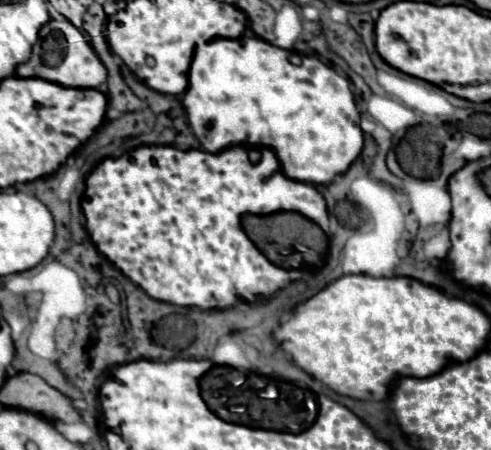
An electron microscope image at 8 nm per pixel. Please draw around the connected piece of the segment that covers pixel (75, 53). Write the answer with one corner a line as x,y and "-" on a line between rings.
50,20
40,30
40,40
32,50
32,58
16,68
22,78
42,78
66,88
100,88
106,82
106,68
100,64
88,38
68,20

